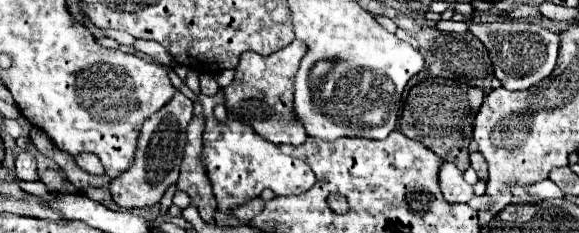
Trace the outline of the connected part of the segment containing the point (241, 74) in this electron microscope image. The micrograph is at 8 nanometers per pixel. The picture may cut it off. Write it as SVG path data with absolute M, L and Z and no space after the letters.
M292 41L284 49L262 57L252 51L246 51L240 57L236 67L234 81L224 87L224 107L228 115L238 117L240 121L248 123L260 137L270 143L290 143L300 145L306 141L306 129L294 113L294 77L300 67L300 61L306 53L306 45L302 41Z

